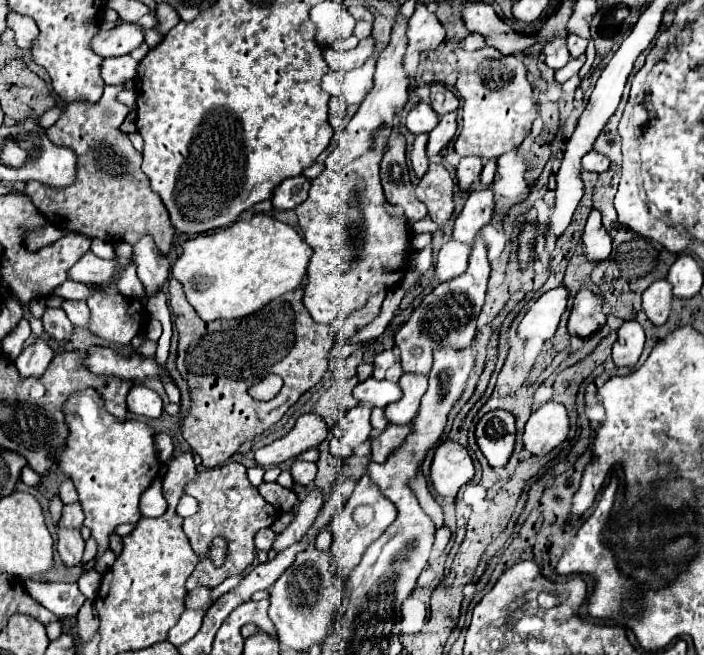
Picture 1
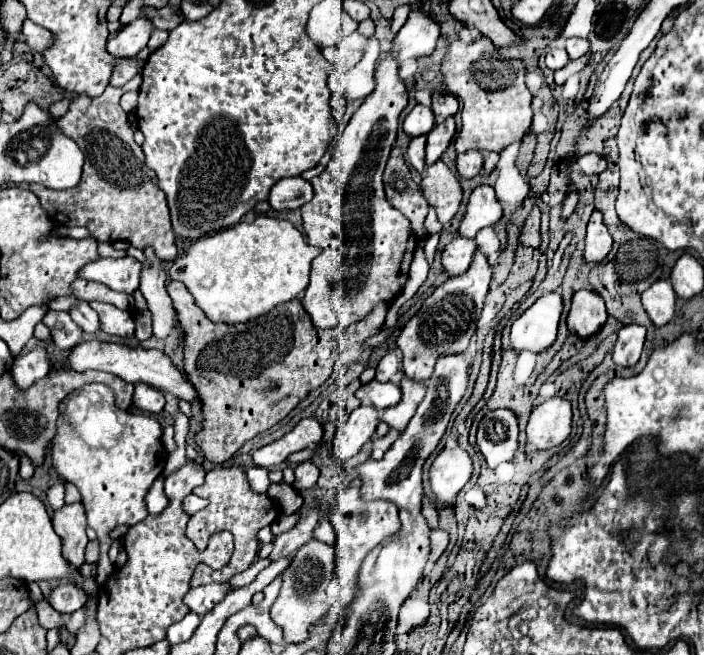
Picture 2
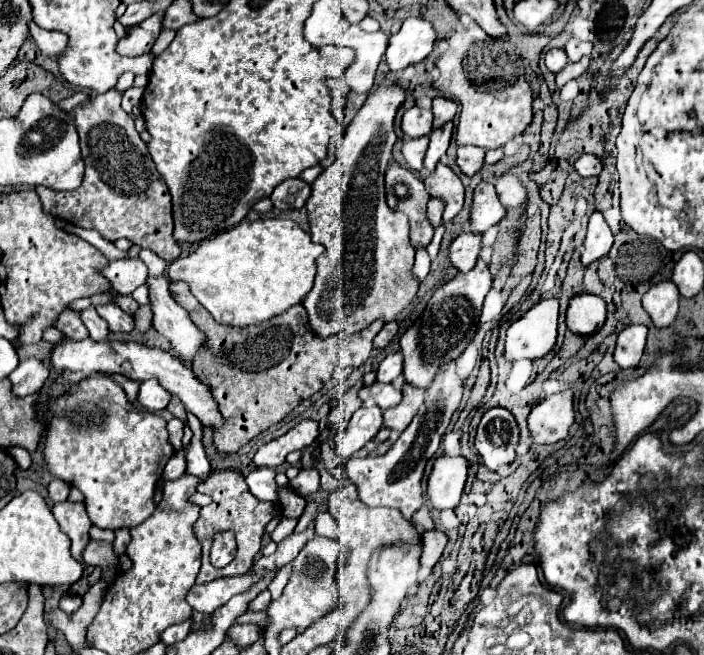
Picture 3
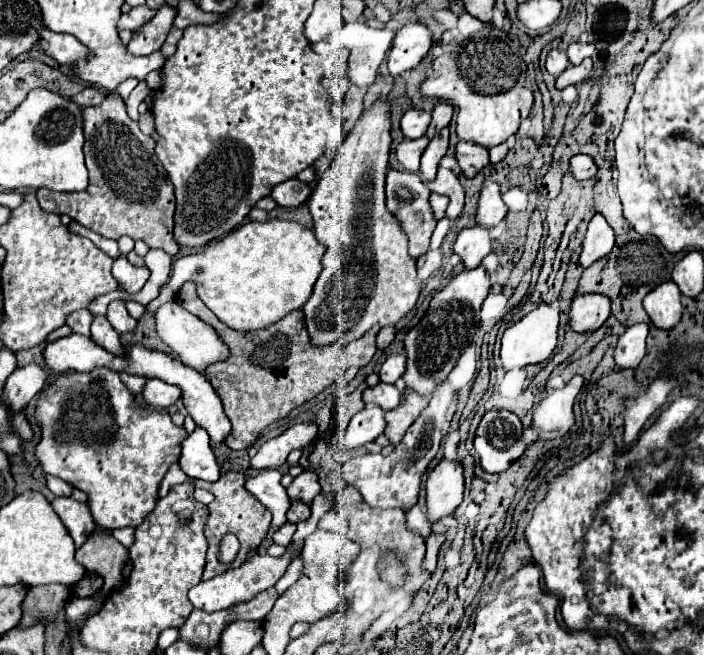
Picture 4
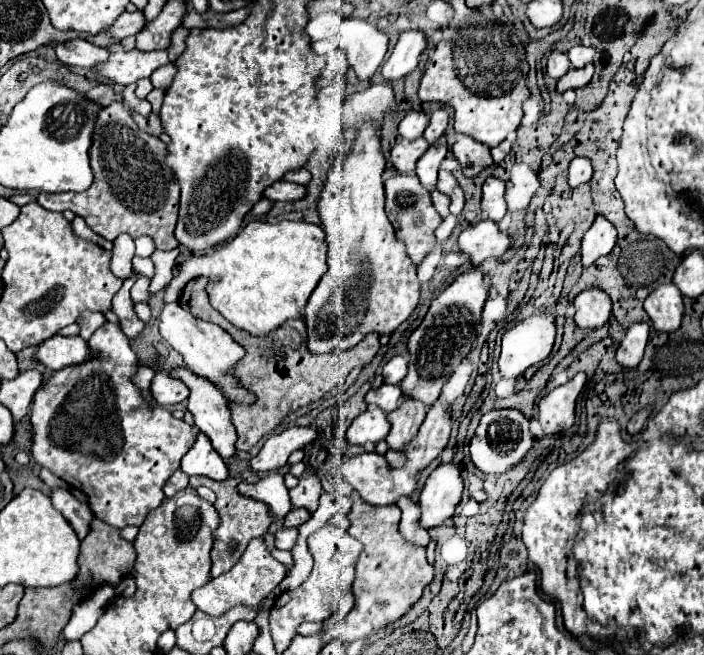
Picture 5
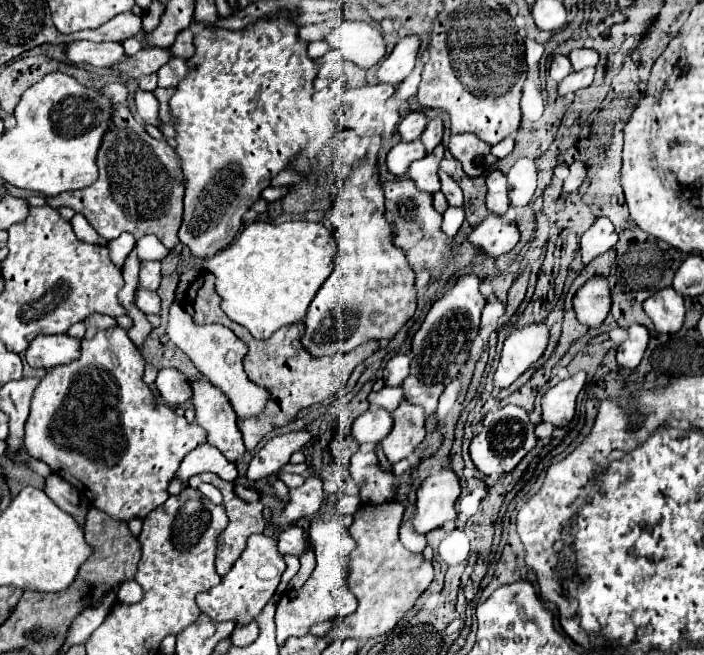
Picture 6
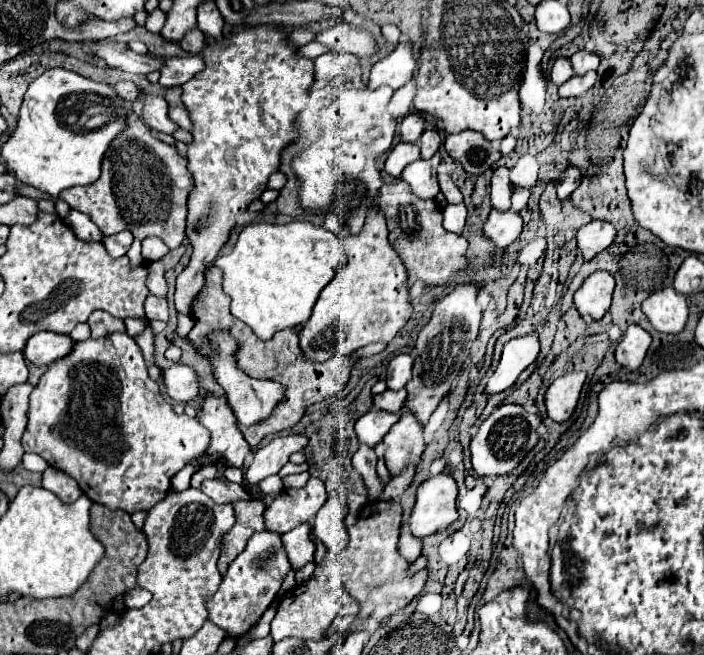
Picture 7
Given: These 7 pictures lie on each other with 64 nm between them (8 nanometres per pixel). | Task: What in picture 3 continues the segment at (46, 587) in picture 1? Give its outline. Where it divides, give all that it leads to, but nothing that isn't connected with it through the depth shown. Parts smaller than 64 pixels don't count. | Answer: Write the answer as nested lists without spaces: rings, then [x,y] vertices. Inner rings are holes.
[[[62,596],[60,600],[60,608],[66,612],[66,614],[74,614],[78,608],[82,606],[82,598],[80,596]]]

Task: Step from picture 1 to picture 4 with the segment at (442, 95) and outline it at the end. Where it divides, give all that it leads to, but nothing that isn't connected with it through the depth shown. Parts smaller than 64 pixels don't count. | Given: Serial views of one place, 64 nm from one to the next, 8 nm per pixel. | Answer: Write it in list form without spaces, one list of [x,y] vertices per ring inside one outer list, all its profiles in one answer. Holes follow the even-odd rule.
[[[436,104],[434,106],[434,112],[432,112],[432,122],[428,126],[428,132],[426,136],[428,138],[434,138],[438,132],[442,132],[442,128],[446,128],[450,124],[450,118],[452,118],[452,106],[450,104]]]

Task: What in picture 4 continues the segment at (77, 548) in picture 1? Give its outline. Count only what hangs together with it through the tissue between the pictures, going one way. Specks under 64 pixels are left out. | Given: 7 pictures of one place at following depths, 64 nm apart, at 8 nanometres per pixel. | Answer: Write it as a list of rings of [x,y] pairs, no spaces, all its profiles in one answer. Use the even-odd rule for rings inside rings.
[[[60,496],[60,498],[54,498],[52,508],[56,510],[60,520],[68,528],[68,532],[74,538],[76,546],[82,546],[86,542],[86,538],[92,534],[92,530],[96,528],[94,520],[90,516],[88,504],[76,502],[70,496]]]

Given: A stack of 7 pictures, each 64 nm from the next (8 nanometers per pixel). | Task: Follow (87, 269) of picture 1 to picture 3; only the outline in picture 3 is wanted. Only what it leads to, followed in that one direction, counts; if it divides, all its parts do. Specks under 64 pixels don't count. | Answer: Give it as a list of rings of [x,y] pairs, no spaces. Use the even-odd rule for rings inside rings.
[[[126,258],[110,262],[102,274],[110,280],[112,288],[120,294],[132,294],[148,278],[148,268],[140,258]]]

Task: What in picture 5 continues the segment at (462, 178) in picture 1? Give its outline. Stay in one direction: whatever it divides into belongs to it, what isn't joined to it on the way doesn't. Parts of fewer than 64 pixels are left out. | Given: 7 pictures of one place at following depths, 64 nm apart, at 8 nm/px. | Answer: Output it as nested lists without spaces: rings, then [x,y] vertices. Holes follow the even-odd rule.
[[[456,136],[456,142],[452,146],[452,154],[462,164],[462,172],[468,178],[478,176],[484,168],[492,166],[492,154],[490,148],[478,140],[472,140],[470,136]]]

